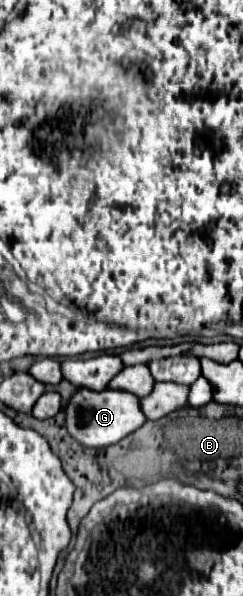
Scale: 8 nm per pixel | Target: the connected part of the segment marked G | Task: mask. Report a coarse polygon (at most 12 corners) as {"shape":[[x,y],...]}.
{"shape":[[77,390],[65,408],[69,434],[111,446],[147,420],[121,390]]}

